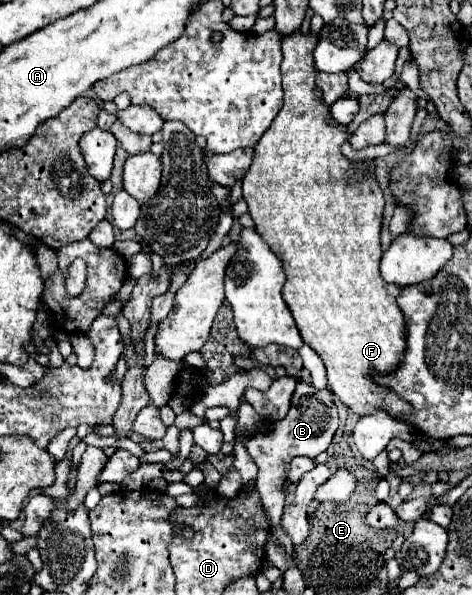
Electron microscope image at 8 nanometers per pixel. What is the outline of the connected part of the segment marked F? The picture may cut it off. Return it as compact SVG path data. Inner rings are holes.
M295 32L291 36L283 36L281 38L281 46L283 46L283 62L281 62L281 74L283 74L283 106L277 114L277 118L273 120L273 124L269 126L269 130L261 136L261 140L255 146L255 158L251 168L247 170L245 178L243 178L243 198L247 200L249 206L249 214L251 218L255 218L255 230L259 232L259 236L269 244L269 248L273 250L273 254L279 256L279 260L283 262L283 270L287 276L287 282L283 286L283 298L297 322L297 328L301 332L301 338L305 344L309 344L323 360L325 368L327 368L327 378L329 378L329 390L347 406L351 408L355 414L359 416L369 416L377 410L385 410L393 420L401 422L403 416L409 416L413 412L413 408L409 406L409 402L403 402L403 398L399 394L393 394L393 390L385 390L385 386L377 384L373 380L373 374L385 376L391 374L393 370L397 370L403 354L405 354L405 316L401 314L401 308L397 306L397 296L401 294L401 286L397 284L389 284L381 278L379 274L379 260L381 260L381 220L383 220L383 208L385 208L385 198L383 192L379 188L379 184L375 182L373 174L357 174L353 172L353 168L349 166L349 162L339 154L339 144L343 144L349 134L345 132L345 126L339 126L331 120L329 114L329 106L325 106L315 94L315 66L313 66L313 48L317 44L317 36L315 34L301 34Z

